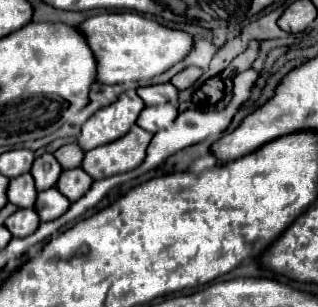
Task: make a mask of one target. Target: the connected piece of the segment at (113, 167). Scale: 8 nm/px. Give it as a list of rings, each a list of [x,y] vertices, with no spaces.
[[[135,125],[127,135],[123,135],[123,139],[87,151],[81,167],[95,181],[131,171],[143,163],[151,137],[149,131]]]

